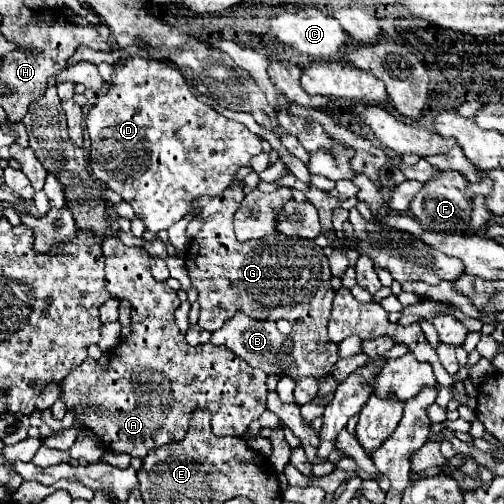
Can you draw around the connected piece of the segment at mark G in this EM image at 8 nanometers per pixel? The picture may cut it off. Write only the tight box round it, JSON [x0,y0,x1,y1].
[185,179,339,381]

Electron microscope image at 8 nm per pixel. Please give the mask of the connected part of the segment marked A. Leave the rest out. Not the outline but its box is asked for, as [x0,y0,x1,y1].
[63,239,267,457]

